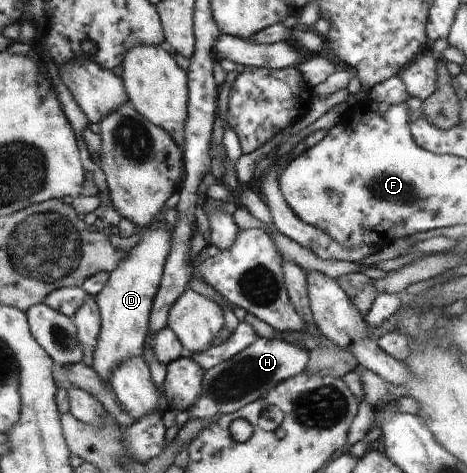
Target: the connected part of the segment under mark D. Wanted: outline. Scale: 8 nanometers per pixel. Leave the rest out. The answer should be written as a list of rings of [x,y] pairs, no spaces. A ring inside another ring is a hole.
[[[165,222],[142,231],[142,237],[135,247],[126,255],[126,261],[110,272],[110,279],[104,289],[95,295],[96,305],[100,311],[101,328],[92,353],[92,369],[110,385],[112,373],[124,361],[133,357],[142,357],[145,352],[149,333],[149,317],[152,315],[153,303],[160,291],[165,264],[172,249],[172,227]]]

